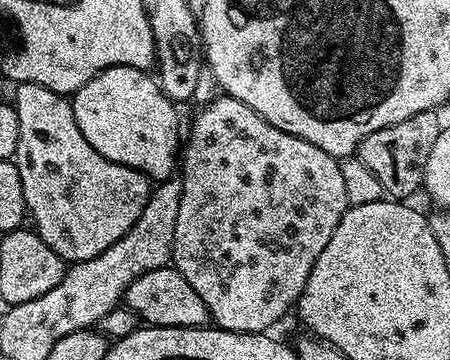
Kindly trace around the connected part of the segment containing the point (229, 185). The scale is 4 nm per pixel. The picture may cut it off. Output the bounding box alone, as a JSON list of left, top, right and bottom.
[172,94,350,333]

